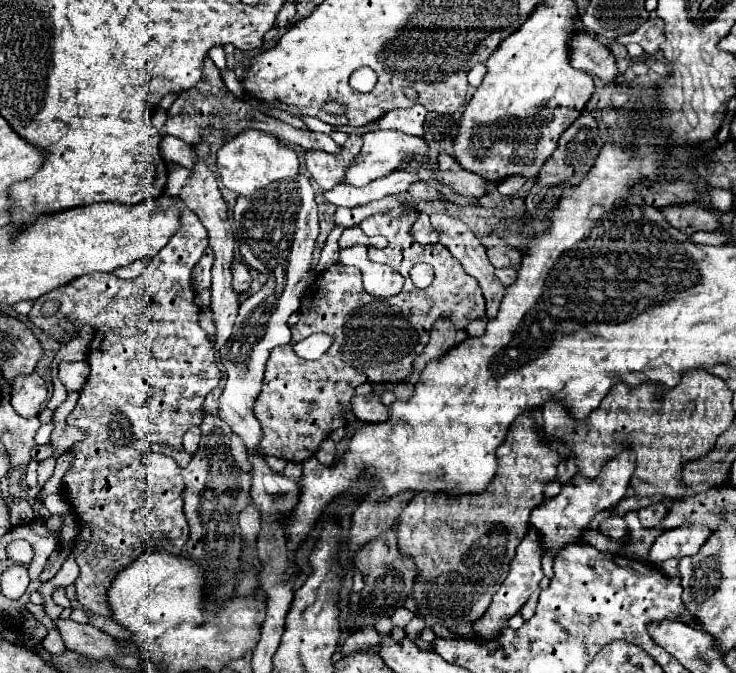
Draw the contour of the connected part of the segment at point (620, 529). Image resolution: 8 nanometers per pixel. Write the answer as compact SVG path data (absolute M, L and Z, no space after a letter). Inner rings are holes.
M611 515L609 519L605 519L601 523L601 529L599 531L605 533L613 541L623 541L625 537L629 537L629 527L623 521L623 517L619 517L619 515Z

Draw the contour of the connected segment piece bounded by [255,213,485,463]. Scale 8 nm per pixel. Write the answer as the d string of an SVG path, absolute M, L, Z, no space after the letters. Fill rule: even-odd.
M377 213L369 219L365 219L361 225L363 233L367 237L381 235L387 239L387 247L379 249L369 245L369 261L373 263L387 263L393 269L397 269L405 277L405 287L399 295L383 299L373 297L363 289L361 283L361 271L357 267L347 265L331 265L329 269L321 271L317 279L313 281L311 289L307 289L301 297L301 309L299 309L299 323L291 327L293 331L293 343L303 341L305 337L313 333L327 333L333 337L331 349L317 361L305 361L293 353L293 347L277 347L271 351L271 357L267 361L263 391L259 399L255 401L255 417L259 419L263 427L263 441L257 445L259 453L275 455L279 459L291 461L291 463L303 463L305 459L313 457L317 447L331 435L331 431L345 427L345 419L337 415L341 407L349 407L353 391L357 385L371 381L371 383L397 383L403 381L413 371L413 361L421 351L425 349L429 341L429 331L433 323L439 317L449 317L457 327L467 327L471 321L481 317L485 313L485 299L481 293L481 287L477 281L461 271L459 261L445 249L441 243L435 245L419 245L411 235L411 223L407 223L407 217L389 217L383 213ZM415 263L429 263L435 269L435 279L427 289L417 289L409 279L409 269Z

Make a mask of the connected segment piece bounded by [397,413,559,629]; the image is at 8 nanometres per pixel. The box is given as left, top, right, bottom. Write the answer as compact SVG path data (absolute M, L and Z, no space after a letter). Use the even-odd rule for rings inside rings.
M523 413L517 417L513 427L507 433L507 441L497 449L499 469L493 477L489 489L479 495L463 495L463 497L447 497L447 495L431 495L417 493L409 505L403 509L397 525L397 545L399 553L411 557L417 567L415 587L411 597L417 605L415 615L425 619L425 627L441 625L445 629L457 629L461 623L479 619L489 607L493 595L505 581L509 573L509 563L515 557L515 549L519 541L527 533L529 513L533 507L543 503L543 485L547 481L555 481L559 455L551 451L547 443L541 443L539 433L533 425L533 417Z

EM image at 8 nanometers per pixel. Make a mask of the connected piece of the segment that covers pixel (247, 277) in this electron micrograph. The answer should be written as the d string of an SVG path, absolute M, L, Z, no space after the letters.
M236 259L231 264L231 273L233 276L233 289L237 289L237 293L243 293L250 287L252 276L248 265Z

